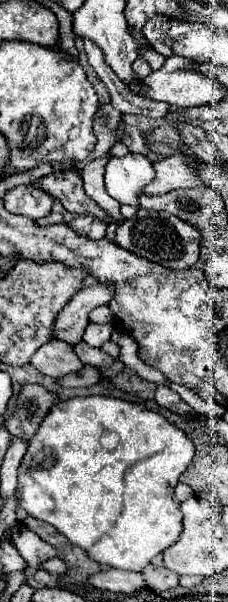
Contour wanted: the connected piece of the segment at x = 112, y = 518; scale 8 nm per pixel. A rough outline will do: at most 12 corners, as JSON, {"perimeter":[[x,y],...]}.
{"perimeter":[[120,398],[58,402],[18,506],[142,572],[184,530],[194,444]]}

